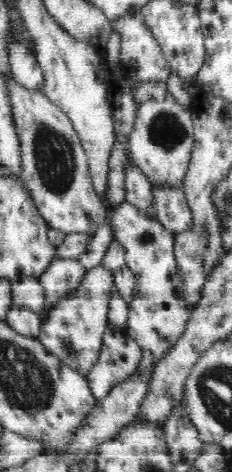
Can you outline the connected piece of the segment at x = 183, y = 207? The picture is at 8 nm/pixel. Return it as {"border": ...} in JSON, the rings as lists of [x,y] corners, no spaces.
{"border":[[[151,183],[151,193],[156,218],[169,233],[192,231],[195,227],[192,211],[183,190],[166,190],[165,186],[157,187]]]}

